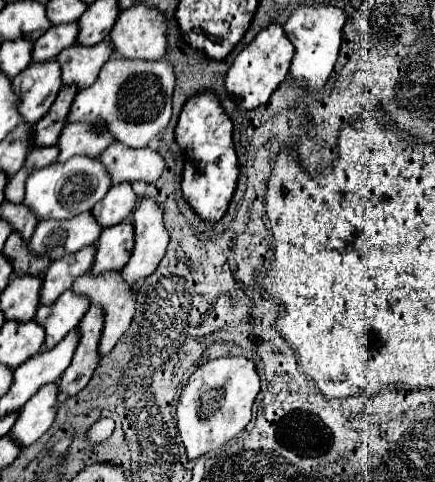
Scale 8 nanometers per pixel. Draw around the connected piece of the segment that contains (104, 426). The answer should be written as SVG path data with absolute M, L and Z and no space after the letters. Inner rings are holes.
M101 418L97 424L93 424L93 428L89 430L89 440L93 444L99 444L99 442L105 442L111 434L113 434L113 428L115 428L115 422L111 418Z

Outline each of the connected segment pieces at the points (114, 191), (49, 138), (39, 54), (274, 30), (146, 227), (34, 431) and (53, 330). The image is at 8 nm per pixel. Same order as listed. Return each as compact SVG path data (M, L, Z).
M115 184L111 186L111 192L107 192L107 196L99 204L95 204L91 212L103 228L115 226L133 212L135 202L137 202L137 194L133 192L131 184Z
M63 86L57 100L53 102L51 110L33 126L35 134L33 134L33 142L37 146L53 146L59 140L59 134L63 130L63 126L67 124L67 114L71 108L71 102L75 98L79 88L75 86Z
M59 24L51 26L37 42L33 48L33 60L51 60L55 58L61 50L69 48L75 44L75 36L79 34L79 24Z
M271 24L271 26L263 28L255 36L255 40L237 54L233 66L229 68L225 86L239 100L241 108L253 110L261 104L267 104L269 96L277 90L277 86L287 76L293 52L295 52L295 48L291 48L291 42L287 40L287 34L283 32L283 26L281 24Z
M143 198L133 212L135 250L123 268L127 284L135 286L139 280L155 272L169 246L169 232L163 224L163 208L153 198Z
M45 384L35 396L31 396L31 400L27 400L19 412L15 426L9 432L15 442L29 446L51 428L57 412L57 394L57 384Z
M67 290L63 292L55 304L51 306L39 306L35 320L45 328L47 338L45 338L45 348L53 348L57 342L65 338L69 330L73 330L83 314L89 308L87 296L75 296L75 292Z

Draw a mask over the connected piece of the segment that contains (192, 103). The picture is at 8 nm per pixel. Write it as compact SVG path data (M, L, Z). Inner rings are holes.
M213 90L199 92L185 102L175 128L175 138L177 144L187 152L181 184L185 200L191 204L201 220L211 224L219 222L235 192L239 164L233 146L233 122L225 114L219 96Z

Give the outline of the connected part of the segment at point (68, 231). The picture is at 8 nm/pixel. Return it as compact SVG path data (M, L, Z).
M81 212L71 220L41 220L29 240L29 248L39 256L47 254L51 260L57 260L67 252L95 244L101 232L97 226L91 212Z

